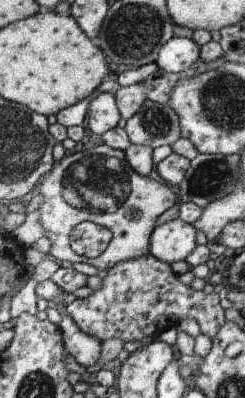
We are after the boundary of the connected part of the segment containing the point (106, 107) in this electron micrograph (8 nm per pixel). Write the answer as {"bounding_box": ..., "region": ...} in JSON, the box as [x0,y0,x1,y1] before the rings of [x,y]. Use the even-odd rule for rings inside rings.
{"bounding_box":[86,90,122,135],"region":[[[104,90],[90,100],[86,113],[89,130],[101,135],[115,128],[122,117],[116,103],[116,96]]]}

